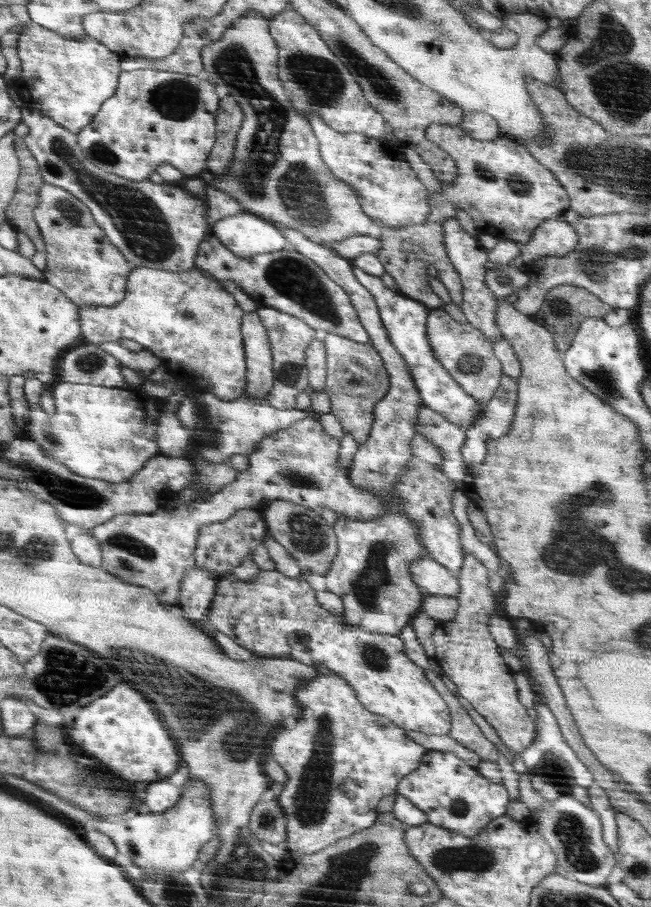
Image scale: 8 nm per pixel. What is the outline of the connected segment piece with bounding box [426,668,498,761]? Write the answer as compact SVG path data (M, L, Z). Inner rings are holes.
M429 668L426 670L426 676L429 677L430 684L433 684L434 688L441 693L442 698L446 700L446 705L451 712L453 720L451 720L451 731L448 735L454 740L460 741L466 748L473 749L482 759L496 761L498 758L496 747L490 740L484 738L480 728L472 722L472 718L460 706L458 698L454 694L450 694L450 690L442 684L442 680L438 678L438 673Z

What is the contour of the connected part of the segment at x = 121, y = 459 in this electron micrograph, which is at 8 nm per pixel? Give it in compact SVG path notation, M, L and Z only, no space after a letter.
M27 380L25 391L32 410L30 438L72 471L108 482L128 482L161 454L158 428L164 399L148 396L142 386L110 388L61 381L54 389L58 412L50 416L40 400L39 380Z

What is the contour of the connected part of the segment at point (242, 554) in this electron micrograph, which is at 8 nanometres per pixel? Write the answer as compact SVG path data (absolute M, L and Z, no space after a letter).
M245 508L238 510L230 520L203 526L198 539L197 564L202 568L209 568L220 578L233 574L247 556L253 556L257 546L268 535L263 517L262 511Z

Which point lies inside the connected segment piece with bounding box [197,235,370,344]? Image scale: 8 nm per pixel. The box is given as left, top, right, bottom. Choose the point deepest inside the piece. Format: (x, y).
(286, 280)

